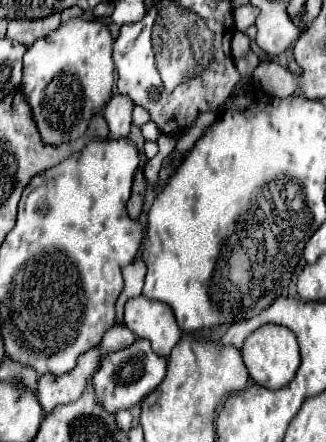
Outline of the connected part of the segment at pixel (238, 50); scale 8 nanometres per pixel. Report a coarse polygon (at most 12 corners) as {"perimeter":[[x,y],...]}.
{"perimeter":[[244,32],[232,36],[232,56],[240,58],[250,50]]}

